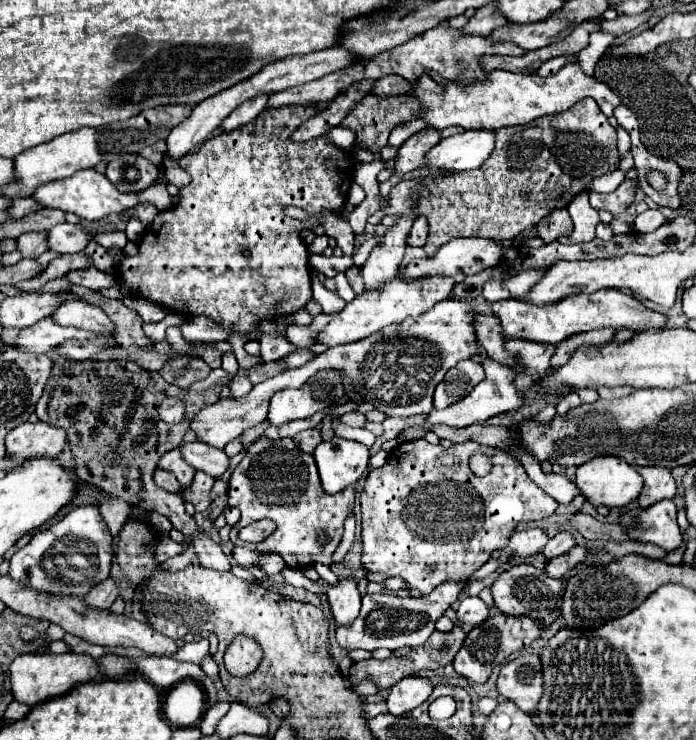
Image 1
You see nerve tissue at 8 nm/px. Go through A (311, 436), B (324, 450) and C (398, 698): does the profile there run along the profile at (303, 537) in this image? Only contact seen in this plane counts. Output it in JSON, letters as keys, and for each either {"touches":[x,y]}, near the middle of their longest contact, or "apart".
{"A":{"touches":[299,448]},"B":{"touches":[321,482]},"C":"apart"}

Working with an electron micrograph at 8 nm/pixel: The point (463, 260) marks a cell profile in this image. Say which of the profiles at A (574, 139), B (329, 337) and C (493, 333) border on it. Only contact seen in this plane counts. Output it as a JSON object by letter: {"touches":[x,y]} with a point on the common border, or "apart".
{"A":{"touches":[460,237]},"B":{"touches":[428,279]},"C":"apart"}

